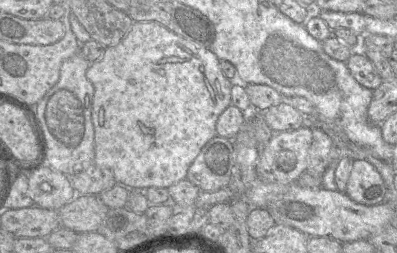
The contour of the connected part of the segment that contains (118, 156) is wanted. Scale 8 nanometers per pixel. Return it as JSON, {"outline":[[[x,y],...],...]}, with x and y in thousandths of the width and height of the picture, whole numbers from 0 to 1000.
{"outline":[[[388,83],[338,87],[295,178],[270,186],[259,221],[227,253],[217,304],[237,344],[237,648],[277,668],[295,727],[330,751],[426,743],[471,708],[474,668],[506,589],[547,538],[552,458],[582,415],[587,324],[562,292],[552,229],[529,194]]]}

